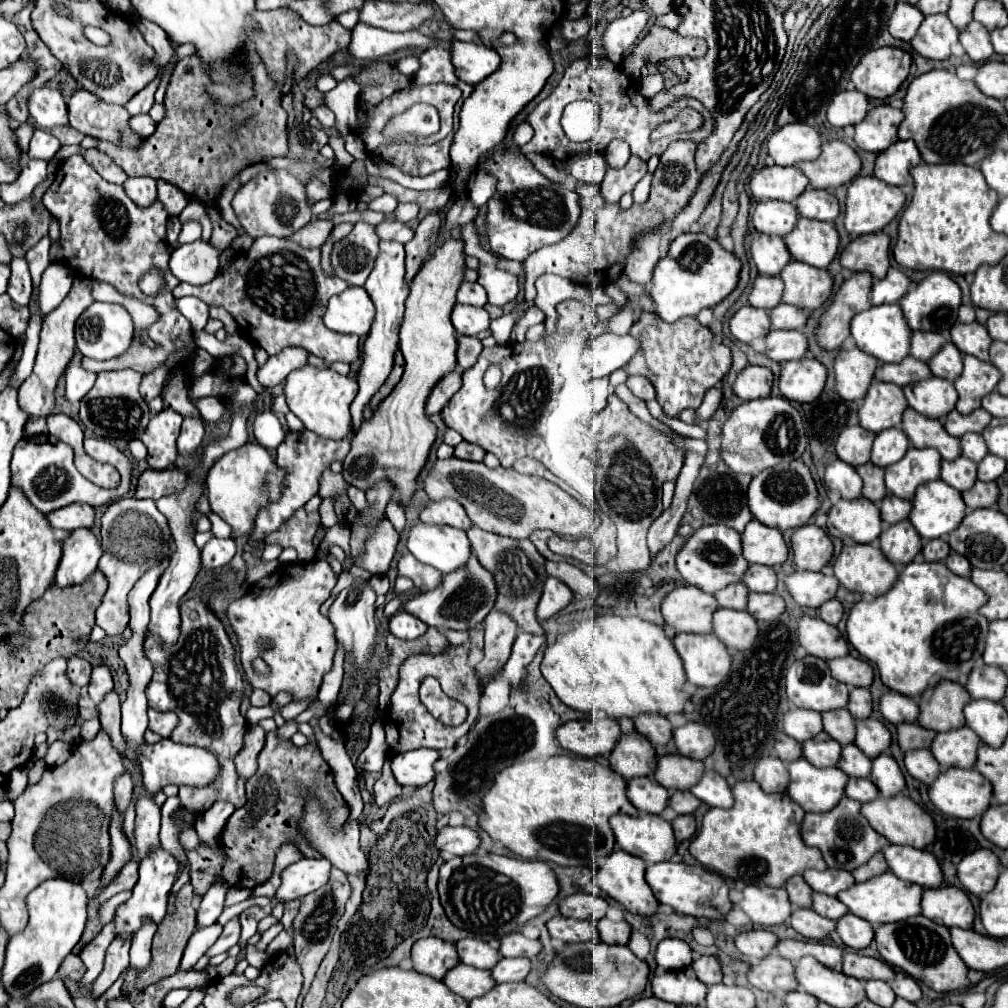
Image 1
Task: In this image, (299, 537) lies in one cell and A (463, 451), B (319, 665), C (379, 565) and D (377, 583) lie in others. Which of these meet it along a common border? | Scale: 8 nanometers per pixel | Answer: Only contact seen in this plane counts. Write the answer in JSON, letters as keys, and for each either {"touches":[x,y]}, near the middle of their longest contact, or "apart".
{"A":"apart","B":{"touches":[307,561]},"C":"apart","D":"apart"}

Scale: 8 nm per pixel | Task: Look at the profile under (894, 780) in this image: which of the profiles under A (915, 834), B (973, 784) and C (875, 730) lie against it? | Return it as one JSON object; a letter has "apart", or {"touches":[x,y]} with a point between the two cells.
{"A":{"touches":[891,795]},"B":"apart","C":{"touches":[879,754]}}

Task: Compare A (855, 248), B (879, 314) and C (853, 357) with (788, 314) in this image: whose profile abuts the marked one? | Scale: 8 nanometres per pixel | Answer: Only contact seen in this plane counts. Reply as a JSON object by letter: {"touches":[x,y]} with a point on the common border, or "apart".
{"A":"apart","B":"apart","C":"apart"}

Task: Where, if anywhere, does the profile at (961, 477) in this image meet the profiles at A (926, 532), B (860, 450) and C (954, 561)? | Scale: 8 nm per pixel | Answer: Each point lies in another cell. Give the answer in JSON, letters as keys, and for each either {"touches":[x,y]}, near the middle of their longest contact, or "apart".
{"A":{"touches":[950,485]},"B":"apart","C":"apart"}

